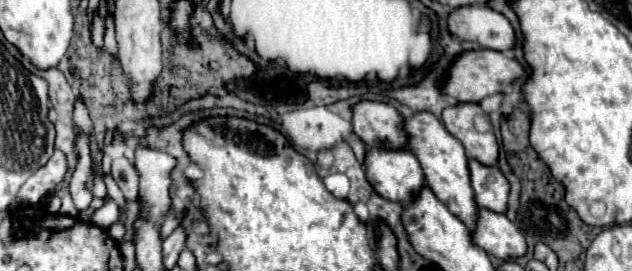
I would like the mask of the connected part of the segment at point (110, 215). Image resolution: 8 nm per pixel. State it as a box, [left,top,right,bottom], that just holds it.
[90,197,120,229]

